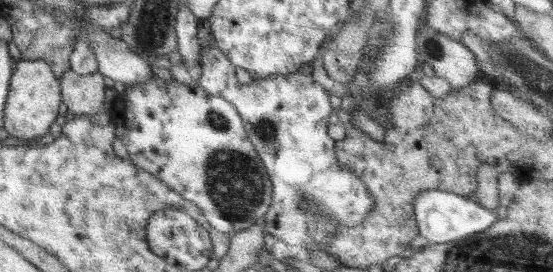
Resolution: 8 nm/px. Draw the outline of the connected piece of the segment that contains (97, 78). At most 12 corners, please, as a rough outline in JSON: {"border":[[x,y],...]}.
{"border":[[71,69],[61,99],[76,116],[104,110],[104,76]]}

